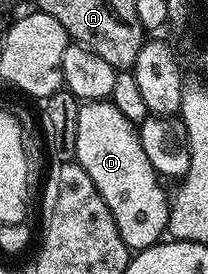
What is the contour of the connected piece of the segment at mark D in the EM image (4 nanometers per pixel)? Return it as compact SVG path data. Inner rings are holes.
M110 100L80 104L75 161L93 179L93 187L105 199L128 249L148 249L164 240L171 214L169 193L163 190L161 176L145 155L136 122L125 119Z

